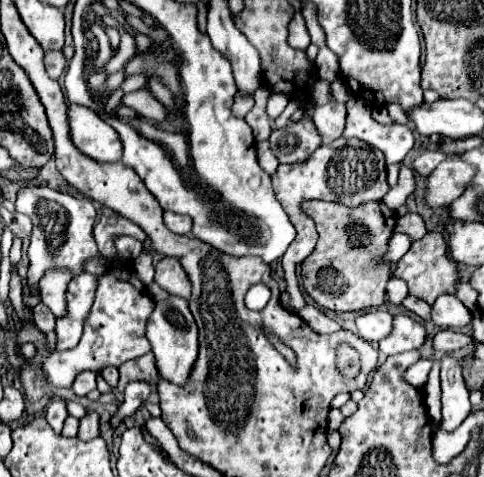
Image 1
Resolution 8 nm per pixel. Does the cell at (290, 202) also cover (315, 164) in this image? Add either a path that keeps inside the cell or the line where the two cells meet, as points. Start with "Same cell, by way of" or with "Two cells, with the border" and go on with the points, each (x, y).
Same cell, by way of (299, 185)

